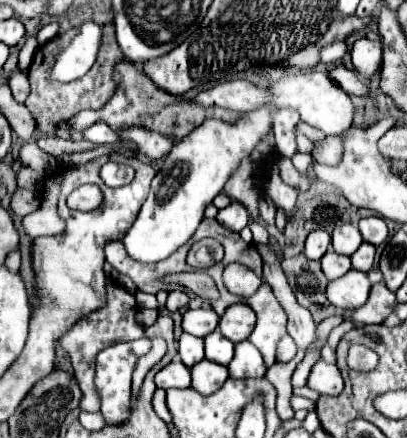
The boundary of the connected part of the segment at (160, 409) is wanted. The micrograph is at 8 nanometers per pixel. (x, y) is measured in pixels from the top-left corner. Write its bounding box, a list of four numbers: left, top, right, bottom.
[153,390,171,422]

